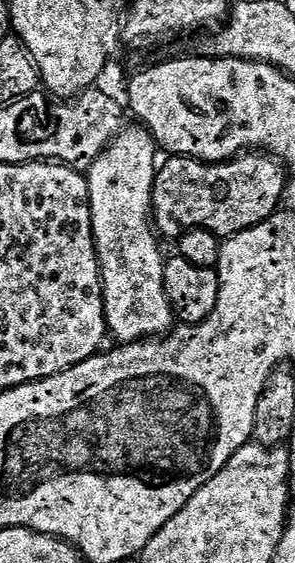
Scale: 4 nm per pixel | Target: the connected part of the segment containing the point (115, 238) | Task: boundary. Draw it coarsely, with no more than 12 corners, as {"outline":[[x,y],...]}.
{"outline":[[121,128],[87,166],[117,342],[174,325],[152,219],[158,146]]}

